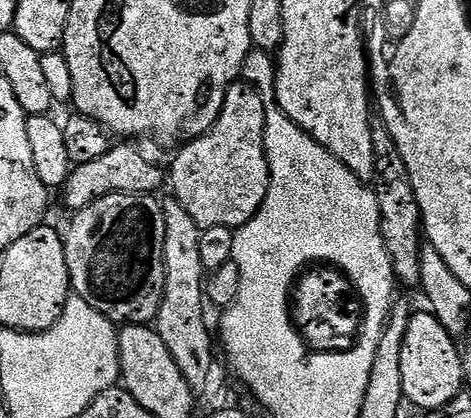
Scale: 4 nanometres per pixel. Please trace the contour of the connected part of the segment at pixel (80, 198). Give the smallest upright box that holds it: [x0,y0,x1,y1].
[60,142,164,213]

